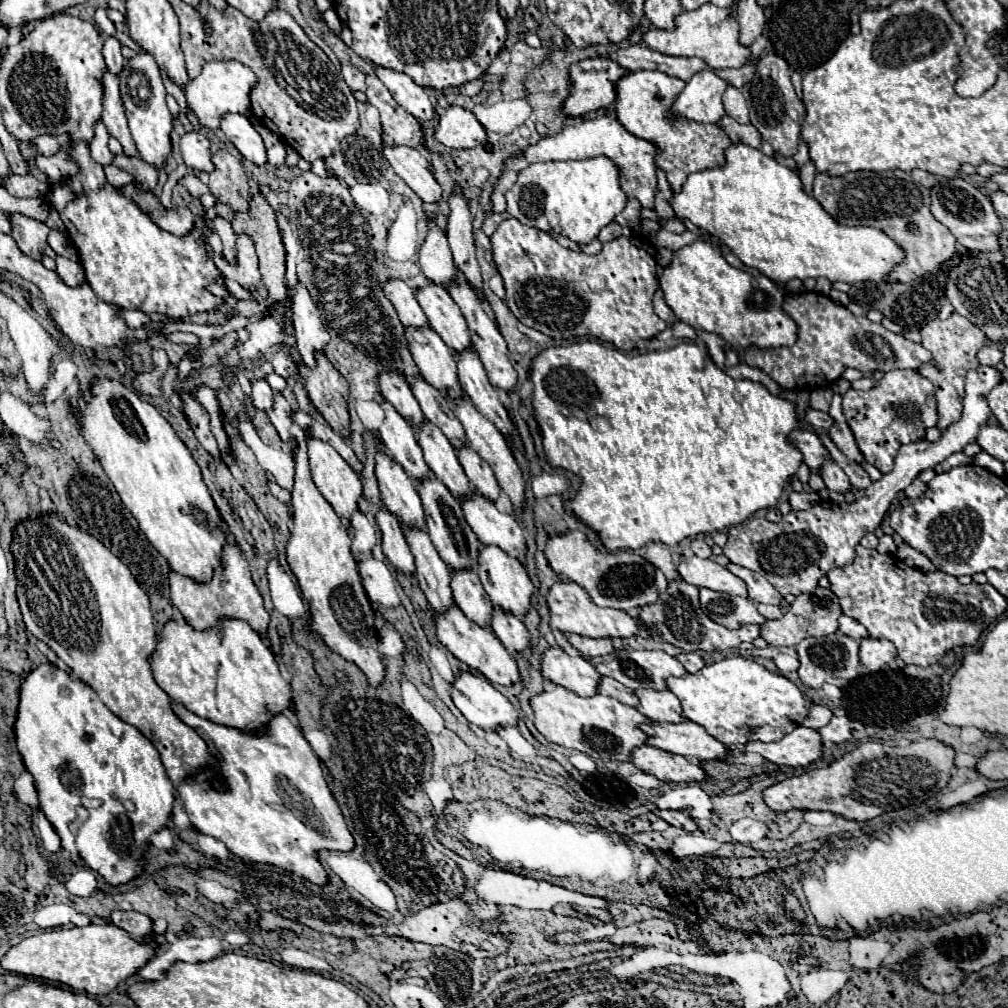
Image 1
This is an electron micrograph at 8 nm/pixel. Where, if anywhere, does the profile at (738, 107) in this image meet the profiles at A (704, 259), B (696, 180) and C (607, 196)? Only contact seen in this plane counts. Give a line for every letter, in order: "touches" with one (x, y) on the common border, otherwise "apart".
A: apart
B: apart
C: apart

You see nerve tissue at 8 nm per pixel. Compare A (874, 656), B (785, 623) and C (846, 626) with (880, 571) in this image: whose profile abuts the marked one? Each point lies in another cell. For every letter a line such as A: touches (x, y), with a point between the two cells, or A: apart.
A: touches (888, 641)
B: touches (838, 600)
C: touches (859, 622)

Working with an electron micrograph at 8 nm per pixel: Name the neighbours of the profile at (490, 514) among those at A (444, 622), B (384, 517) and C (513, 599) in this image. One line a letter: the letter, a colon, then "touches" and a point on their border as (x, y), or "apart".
A: apart
B: apart
C: touches (502, 550)

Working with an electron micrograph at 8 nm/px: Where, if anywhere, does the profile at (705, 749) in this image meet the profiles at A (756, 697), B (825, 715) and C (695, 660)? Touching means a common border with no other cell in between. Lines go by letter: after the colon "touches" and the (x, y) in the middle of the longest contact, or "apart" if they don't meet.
A: touches (709, 733)
B: apart
C: apart

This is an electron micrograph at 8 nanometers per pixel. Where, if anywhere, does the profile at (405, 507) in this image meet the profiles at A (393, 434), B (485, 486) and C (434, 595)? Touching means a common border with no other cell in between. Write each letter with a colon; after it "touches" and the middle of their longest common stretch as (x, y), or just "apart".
A: touches (399, 465)
B: apart
C: touches (415, 527)

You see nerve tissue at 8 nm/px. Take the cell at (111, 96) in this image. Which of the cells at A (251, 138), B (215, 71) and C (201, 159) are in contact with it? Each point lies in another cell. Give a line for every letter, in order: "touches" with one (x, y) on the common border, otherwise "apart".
A: apart
B: apart
C: apart

